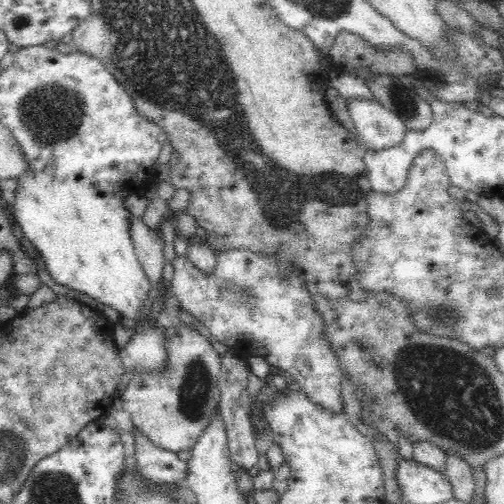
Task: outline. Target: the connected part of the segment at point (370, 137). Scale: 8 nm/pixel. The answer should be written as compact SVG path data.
M349 98L346 108L354 122L355 133L366 148L381 151L401 143L407 128L397 113L365 98Z

